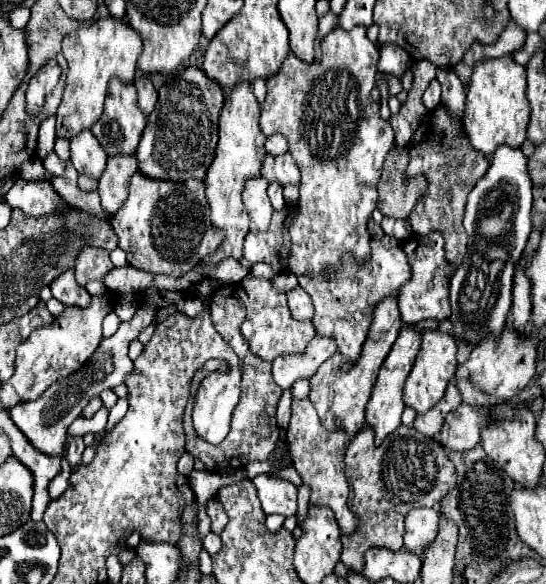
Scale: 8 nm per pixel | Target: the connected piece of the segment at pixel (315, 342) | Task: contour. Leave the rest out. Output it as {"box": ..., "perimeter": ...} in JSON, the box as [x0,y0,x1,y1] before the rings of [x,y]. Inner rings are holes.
{"box":[271,336,337,390],"perimeter":[[[315,336],[301,356],[277,356],[277,360],[271,362],[273,380],[279,388],[287,390],[299,378],[311,378],[313,372],[317,372],[317,368],[335,352],[337,346],[333,344],[333,338]]]}

